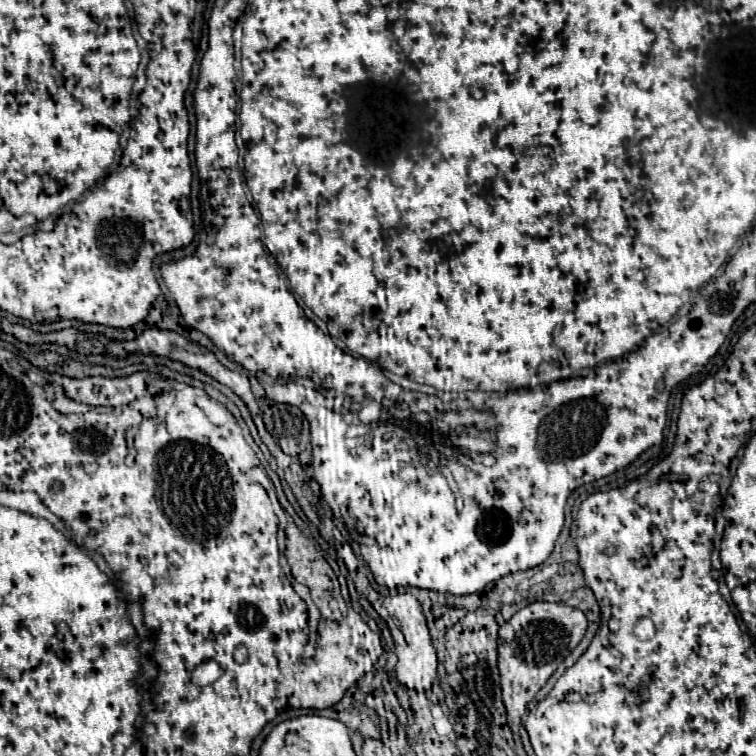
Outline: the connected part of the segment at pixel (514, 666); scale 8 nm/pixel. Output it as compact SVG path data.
M531 603L517 611L499 629L499 673L503 703L507 709L507 723L517 737L521 717L527 703L547 683L563 659L579 645L587 631L587 617L583 611L563 603Z

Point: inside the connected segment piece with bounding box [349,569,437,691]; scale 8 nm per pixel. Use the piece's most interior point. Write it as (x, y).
(417, 667)

